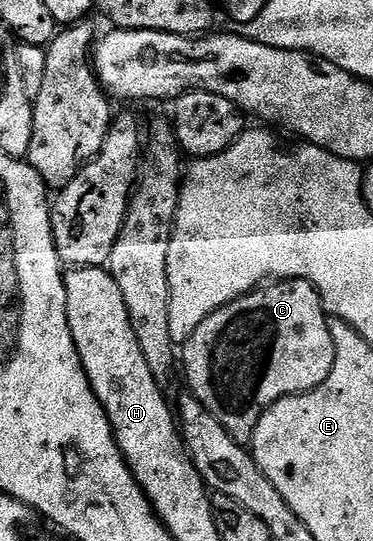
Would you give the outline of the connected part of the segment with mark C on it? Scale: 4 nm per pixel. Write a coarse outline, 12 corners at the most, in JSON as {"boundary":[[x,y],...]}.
{"boundary":[[307,281],[213,311],[181,349],[193,396],[250,446],[333,371]]}

